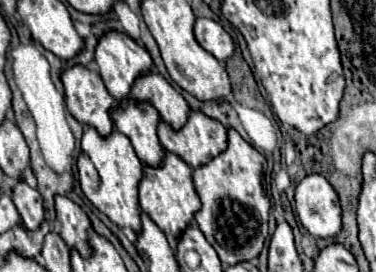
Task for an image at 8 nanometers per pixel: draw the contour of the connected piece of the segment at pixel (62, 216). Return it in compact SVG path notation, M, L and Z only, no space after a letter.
M66 196L54 198L54 204L56 204L54 206L56 208L56 218L62 224L60 236L64 238L64 242L70 248L76 248L80 254L86 254L86 246L84 246L84 242L76 234L76 228L90 228L90 220L88 220L86 212L76 202L72 202Z

